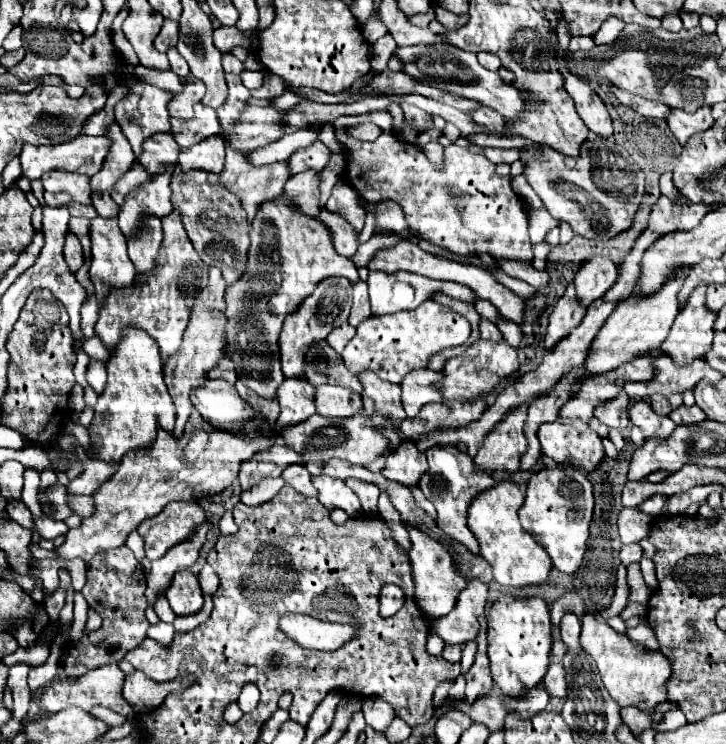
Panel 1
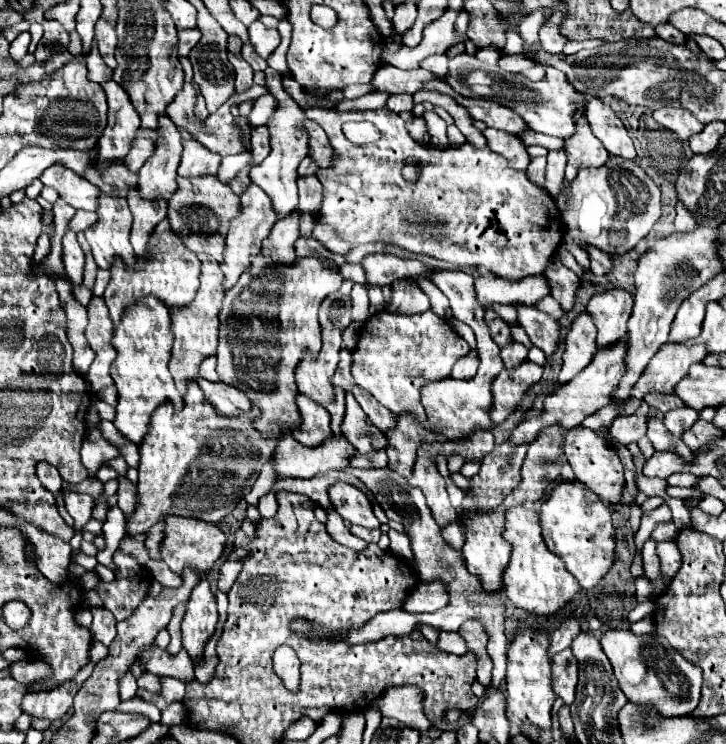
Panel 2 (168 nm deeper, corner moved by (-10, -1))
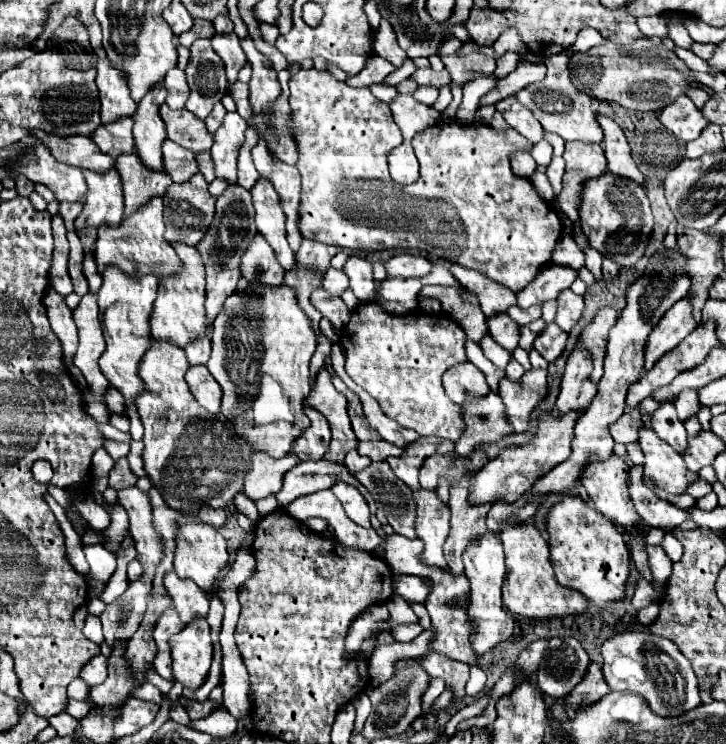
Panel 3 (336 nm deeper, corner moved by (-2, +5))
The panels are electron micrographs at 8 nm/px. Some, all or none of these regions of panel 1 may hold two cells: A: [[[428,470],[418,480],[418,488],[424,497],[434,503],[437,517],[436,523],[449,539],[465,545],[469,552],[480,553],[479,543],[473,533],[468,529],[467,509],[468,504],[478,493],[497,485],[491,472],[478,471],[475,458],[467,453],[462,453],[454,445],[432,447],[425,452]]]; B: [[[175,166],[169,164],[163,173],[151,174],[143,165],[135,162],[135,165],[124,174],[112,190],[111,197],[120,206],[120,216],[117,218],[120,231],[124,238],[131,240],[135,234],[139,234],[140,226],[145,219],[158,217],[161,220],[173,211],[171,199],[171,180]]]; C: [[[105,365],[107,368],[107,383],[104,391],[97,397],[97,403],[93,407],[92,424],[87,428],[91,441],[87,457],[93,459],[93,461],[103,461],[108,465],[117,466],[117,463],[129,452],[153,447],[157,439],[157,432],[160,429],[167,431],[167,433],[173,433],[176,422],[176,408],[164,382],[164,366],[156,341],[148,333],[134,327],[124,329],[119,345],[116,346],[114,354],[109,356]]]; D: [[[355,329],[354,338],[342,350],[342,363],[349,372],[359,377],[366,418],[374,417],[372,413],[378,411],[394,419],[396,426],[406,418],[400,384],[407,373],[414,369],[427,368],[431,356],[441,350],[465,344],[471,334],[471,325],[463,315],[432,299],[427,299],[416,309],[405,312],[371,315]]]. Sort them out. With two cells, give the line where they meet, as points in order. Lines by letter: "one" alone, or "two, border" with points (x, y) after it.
A: one
B: two, border (153, 174), (147, 181), (134, 188), (124, 198), (122, 205)
C: one
D: two, border (358, 376), (361, 371), (368, 370), (373, 371), (381, 379), (399, 384)

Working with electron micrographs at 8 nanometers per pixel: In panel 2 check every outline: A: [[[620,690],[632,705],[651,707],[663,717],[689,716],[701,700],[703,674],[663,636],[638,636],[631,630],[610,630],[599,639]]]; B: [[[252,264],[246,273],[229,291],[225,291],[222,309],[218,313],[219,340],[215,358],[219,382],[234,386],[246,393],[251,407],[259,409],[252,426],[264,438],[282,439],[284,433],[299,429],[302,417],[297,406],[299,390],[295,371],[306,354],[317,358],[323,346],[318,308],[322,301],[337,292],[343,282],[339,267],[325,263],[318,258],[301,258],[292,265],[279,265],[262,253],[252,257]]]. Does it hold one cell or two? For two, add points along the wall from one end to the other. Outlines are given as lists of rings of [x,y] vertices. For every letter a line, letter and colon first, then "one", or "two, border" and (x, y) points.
A: one
B: one

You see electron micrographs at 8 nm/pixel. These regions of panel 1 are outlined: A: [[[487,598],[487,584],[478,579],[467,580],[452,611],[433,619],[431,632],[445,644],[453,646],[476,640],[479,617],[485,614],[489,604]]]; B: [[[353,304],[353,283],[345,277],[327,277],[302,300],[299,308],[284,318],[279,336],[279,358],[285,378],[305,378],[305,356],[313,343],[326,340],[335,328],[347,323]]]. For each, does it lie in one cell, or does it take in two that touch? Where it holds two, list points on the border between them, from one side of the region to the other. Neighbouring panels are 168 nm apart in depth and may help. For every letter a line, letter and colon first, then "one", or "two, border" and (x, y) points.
A: one
B: one

